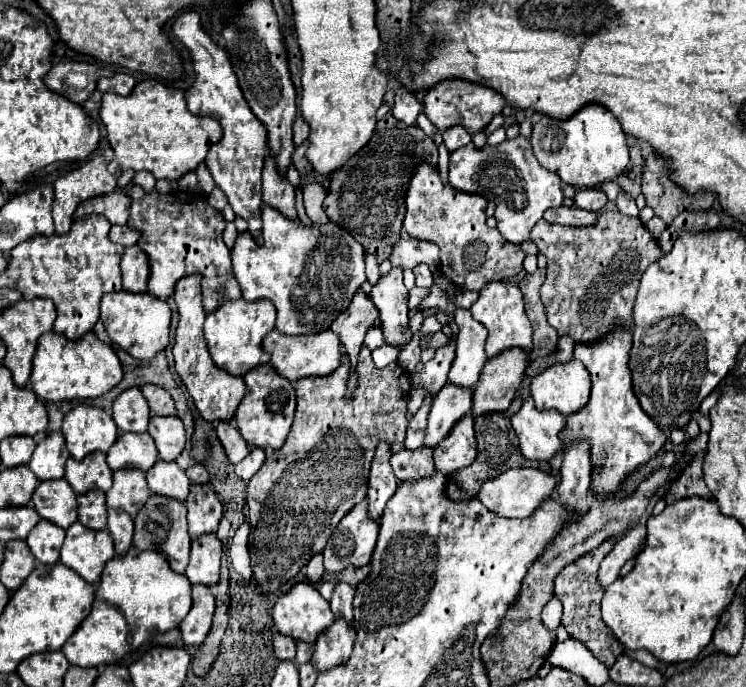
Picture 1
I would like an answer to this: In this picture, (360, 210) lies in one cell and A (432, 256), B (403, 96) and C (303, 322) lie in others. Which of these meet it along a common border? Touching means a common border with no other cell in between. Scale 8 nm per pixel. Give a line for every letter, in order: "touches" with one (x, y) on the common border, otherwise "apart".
A: touches (394, 243)
B: touches (400, 120)
C: touches (349, 233)

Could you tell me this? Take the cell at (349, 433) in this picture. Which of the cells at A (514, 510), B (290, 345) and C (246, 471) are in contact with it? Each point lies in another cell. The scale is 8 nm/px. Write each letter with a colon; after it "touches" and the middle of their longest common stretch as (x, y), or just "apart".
A: apart
B: touches (322, 376)
C: touches (258, 469)

